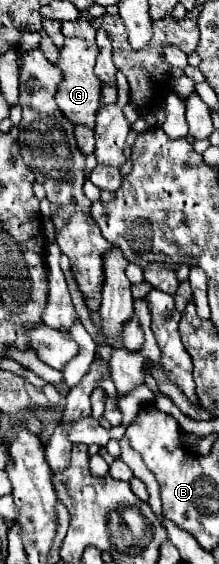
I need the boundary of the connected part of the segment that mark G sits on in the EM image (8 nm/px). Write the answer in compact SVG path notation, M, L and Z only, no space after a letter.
M67 38L55 66L63 72L63 80L57 84L57 94L55 102L61 110L61 114L71 122L79 126L95 126L95 112L99 110L99 100L101 100L101 82L93 74L95 70L95 58L99 50L95 44L81 40L81 38Z

